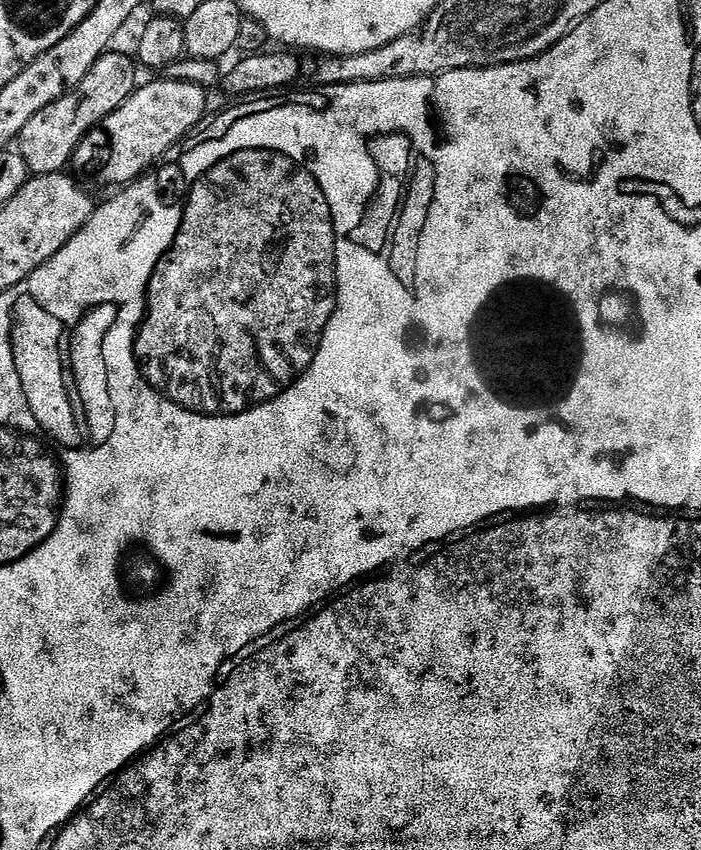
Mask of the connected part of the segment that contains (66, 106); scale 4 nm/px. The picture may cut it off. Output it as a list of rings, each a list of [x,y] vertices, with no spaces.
[[[116,51],[105,52],[102,58],[98,58],[98,62],[94,62],[94,70],[82,78],[77,88],[58,98],[58,102],[50,102],[50,106],[38,110],[38,114],[34,114],[34,118],[22,126],[18,151],[32,176],[64,172],[71,165],[72,155],[88,131],[101,127],[106,117],[114,114],[114,110],[118,110],[118,106],[122,106],[122,102],[126,102],[126,98],[130,98],[136,91],[137,61],[131,55],[123,56]]]

